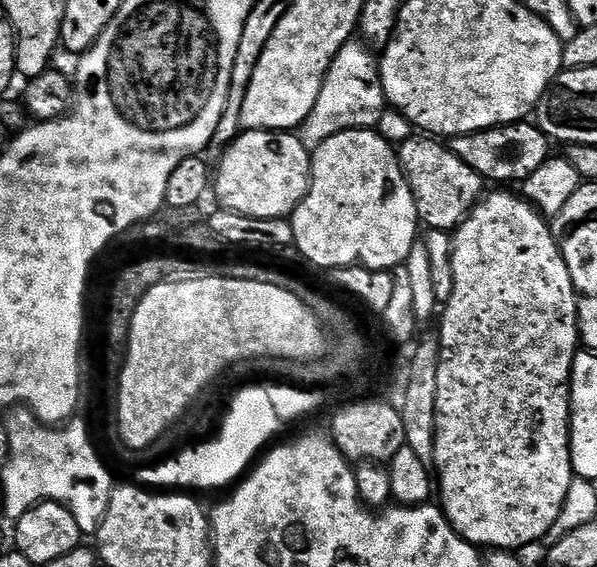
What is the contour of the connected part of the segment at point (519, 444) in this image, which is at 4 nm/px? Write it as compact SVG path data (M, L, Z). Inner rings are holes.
M490 192L479 199L478 203L470 209L465 219L457 228L453 229L452 239L454 248L452 250L452 258L450 265L452 266L452 274L454 275L454 285L452 286L452 294L444 301L444 307L441 309L442 329L436 332L438 337L438 377L436 378L436 428L434 431L434 458L432 461L433 471L436 473L436 492L442 495L440 499L440 507L450 520L450 525L459 532L462 539L475 546L483 546L487 544L490 550L519 550L525 544L530 544L533 540L538 540L547 535L549 529L553 526L558 518L560 518L565 498L568 497L569 487L575 478L574 467L572 466L572 458L570 457L570 367L574 361L574 353L579 351L580 337L578 335L578 297L574 290L574 283L570 277L568 266L562 257L562 250L559 241L554 240L554 236L550 233L547 217L539 212L529 200L518 196L514 192Z

